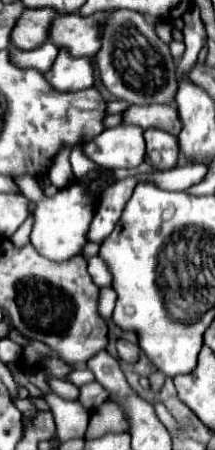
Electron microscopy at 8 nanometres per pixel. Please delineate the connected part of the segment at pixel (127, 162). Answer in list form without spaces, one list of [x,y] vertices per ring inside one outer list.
[[[118,126],[118,128],[108,128],[104,130],[98,138],[86,142],[82,146],[84,154],[98,166],[102,168],[110,168],[110,170],[116,170],[116,168],[136,168],[144,162],[144,156],[146,156],[146,140],[144,140],[144,130],[140,126]]]

